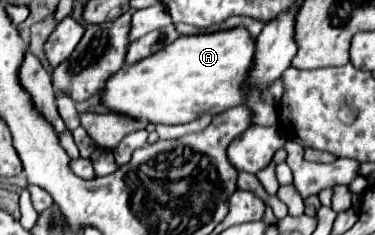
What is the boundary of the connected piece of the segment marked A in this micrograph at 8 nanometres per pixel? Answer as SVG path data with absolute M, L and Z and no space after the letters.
M230 29L208 35L178 37L174 43L166 45L158 53L132 63L128 69L118 69L106 79L106 85L100 93L100 103L110 113L122 113L124 117L134 117L136 121L146 119L154 125L178 125L198 119L202 113L218 115L230 107L236 107L244 101L242 81L254 57L254 39L246 29Z

